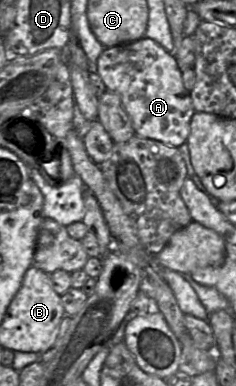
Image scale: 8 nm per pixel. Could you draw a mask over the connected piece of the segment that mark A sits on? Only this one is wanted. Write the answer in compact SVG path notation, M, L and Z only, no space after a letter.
M143 37L131 43L105 48L97 60L97 74L101 77L106 89L120 98L137 136L160 141L176 148L186 143L195 110L189 92L183 85L182 71L174 53L167 52L154 40Z

